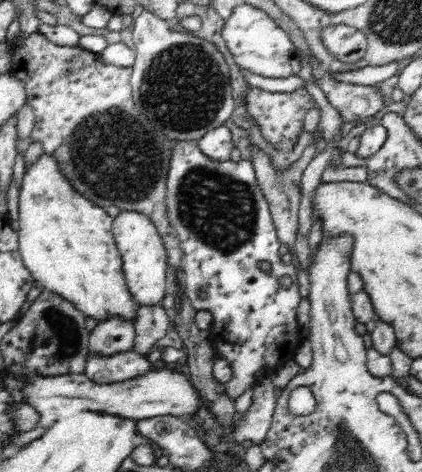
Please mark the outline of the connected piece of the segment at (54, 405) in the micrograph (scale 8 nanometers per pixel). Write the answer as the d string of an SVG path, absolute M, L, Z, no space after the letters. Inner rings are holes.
M152 370L142 378L134 378L128 382L114 384L96 384L83 374L66 374L66 376L48 376L34 378L32 384L18 388L18 398L32 405L40 413L42 426L50 428L57 420L84 412L99 412L104 416L119 416L128 420L140 420L155 416L172 414L194 414L201 406L198 393L195 392L185 372L175 370ZM21 391L23 394L21 395Z

